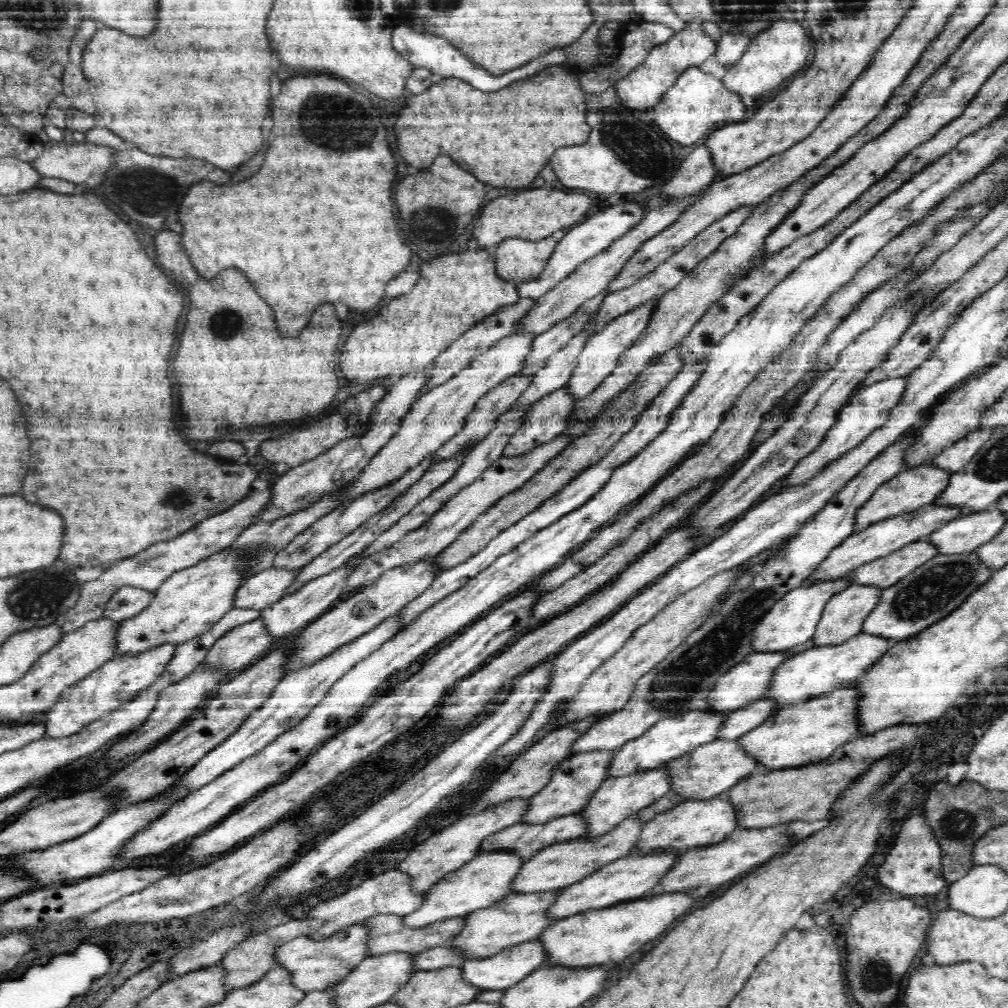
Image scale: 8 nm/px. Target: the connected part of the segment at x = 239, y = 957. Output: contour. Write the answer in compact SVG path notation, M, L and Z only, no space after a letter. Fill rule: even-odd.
M291 919L290 922L286 922L282 926L274 926L267 931L252 935L252 938L246 939L244 942L240 941L226 952L223 960L219 963L226 969L226 976L224 976L222 982L225 982L227 986L234 989L255 983L270 969L278 966L273 958L273 954L281 944L298 937L309 936L315 930L316 925L311 920Z

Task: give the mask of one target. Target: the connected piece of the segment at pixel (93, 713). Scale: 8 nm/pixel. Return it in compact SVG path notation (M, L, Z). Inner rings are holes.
M162 644L135 655L114 656L107 660L92 675L62 692L61 700L47 710L46 731L42 737L70 736L107 712L117 709L122 703L132 700L142 689L154 684L162 676L176 647L174 644Z

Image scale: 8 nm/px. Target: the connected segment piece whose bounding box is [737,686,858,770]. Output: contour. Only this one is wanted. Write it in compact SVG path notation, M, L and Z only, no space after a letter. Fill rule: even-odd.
M842 686L837 691L808 699L803 703L783 705L765 721L762 721L758 728L739 736L738 744L742 750L746 750L748 756L756 756L758 758L756 762L770 770L798 766L798 764L810 764L810 760L822 760L822 756L830 756L830 752L834 752L834 748L838 748L838 744L846 744L848 740L854 738L854 728L850 728L850 726L855 726L855 712L850 714L850 704L858 702L856 696L858 696L858 692L855 688L852 690L852 688Z

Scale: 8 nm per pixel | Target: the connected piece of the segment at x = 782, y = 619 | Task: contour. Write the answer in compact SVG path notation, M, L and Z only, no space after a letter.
M850 571L849 575L842 579L826 580L826 582L811 584L811 586L804 585L788 591L776 601L772 608L768 609L768 612L762 616L762 620L754 625L750 647L754 652L783 652L792 646L802 645L812 640L814 632L816 632L815 627L822 618L822 612L824 612L830 596L852 585L850 582L852 573L853 571Z

